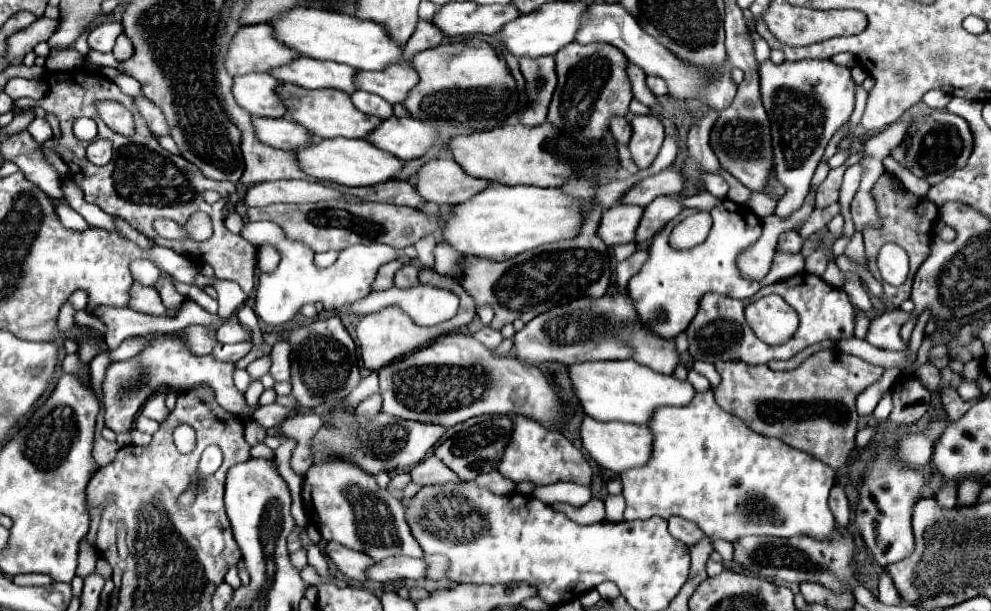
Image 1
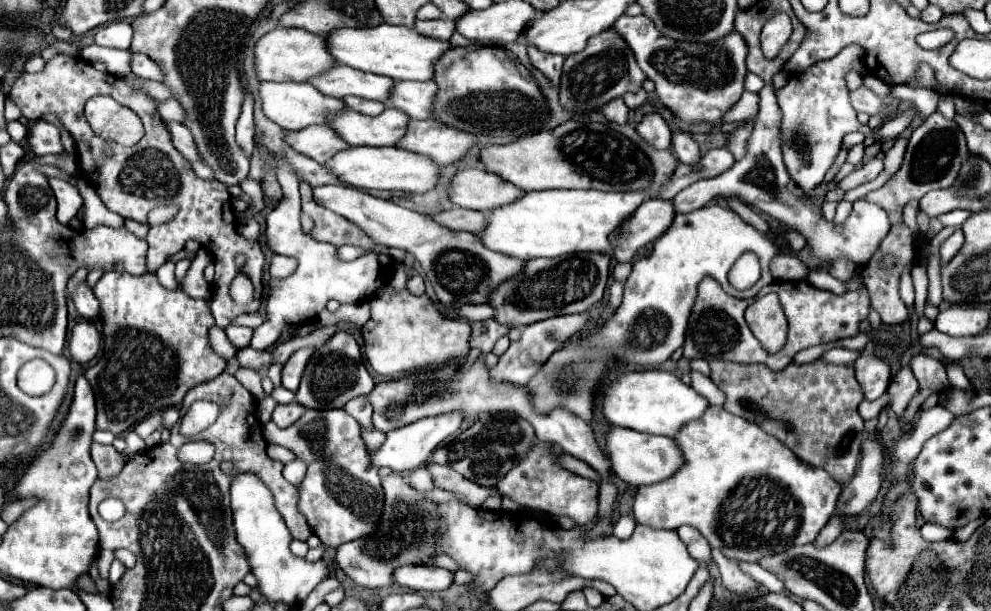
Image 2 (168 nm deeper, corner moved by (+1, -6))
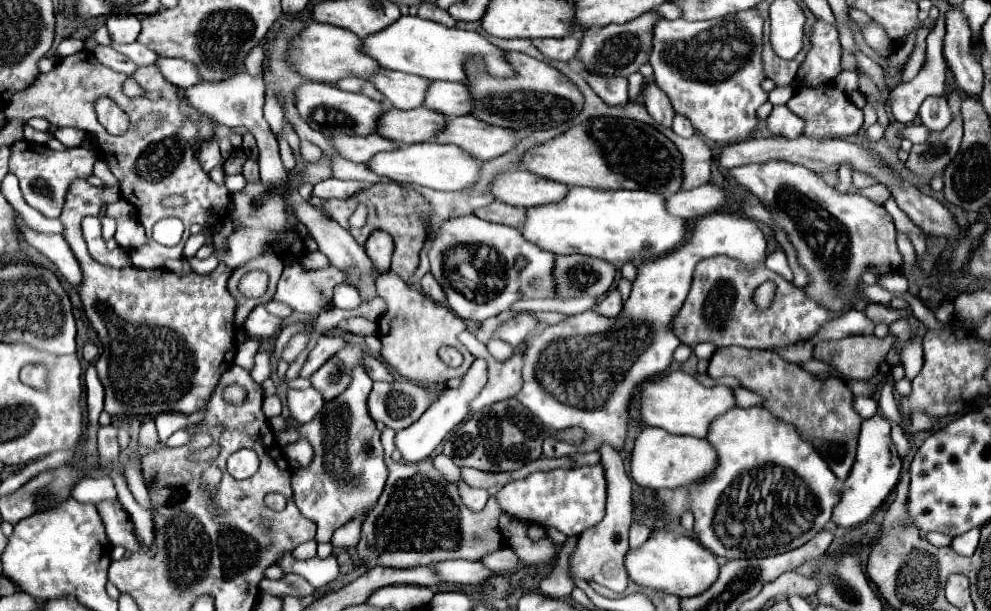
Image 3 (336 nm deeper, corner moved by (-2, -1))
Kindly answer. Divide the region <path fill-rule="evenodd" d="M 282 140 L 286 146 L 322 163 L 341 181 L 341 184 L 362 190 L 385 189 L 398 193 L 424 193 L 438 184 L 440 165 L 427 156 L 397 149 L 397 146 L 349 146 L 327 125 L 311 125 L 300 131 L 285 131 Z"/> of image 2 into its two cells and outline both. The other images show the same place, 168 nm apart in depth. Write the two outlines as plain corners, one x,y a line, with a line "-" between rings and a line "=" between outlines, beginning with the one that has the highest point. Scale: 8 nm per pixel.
311,125
300,131
285,131
282,140
294,152
302,153
322,164
338,151
350,147
327,125
=
350,146
328,158
325,167
341,184
362,190
385,189
398,193
424,193
438,184
440,165
427,156
397,149
397,146

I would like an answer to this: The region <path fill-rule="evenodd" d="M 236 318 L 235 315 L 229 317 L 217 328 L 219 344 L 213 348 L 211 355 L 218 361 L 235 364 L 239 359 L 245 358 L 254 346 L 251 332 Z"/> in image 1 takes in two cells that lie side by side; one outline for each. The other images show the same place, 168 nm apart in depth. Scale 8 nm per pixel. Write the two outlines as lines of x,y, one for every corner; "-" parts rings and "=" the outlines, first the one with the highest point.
235,315
229,317
223,325
217,329
217,338
219,344
233,344
243,341
252,341
252,335
249,329
238,322
=
243,341
233,344
217,344
213,348
211,355
218,361
235,364
239,359
245,358
248,352
252,350
254,344
252,341

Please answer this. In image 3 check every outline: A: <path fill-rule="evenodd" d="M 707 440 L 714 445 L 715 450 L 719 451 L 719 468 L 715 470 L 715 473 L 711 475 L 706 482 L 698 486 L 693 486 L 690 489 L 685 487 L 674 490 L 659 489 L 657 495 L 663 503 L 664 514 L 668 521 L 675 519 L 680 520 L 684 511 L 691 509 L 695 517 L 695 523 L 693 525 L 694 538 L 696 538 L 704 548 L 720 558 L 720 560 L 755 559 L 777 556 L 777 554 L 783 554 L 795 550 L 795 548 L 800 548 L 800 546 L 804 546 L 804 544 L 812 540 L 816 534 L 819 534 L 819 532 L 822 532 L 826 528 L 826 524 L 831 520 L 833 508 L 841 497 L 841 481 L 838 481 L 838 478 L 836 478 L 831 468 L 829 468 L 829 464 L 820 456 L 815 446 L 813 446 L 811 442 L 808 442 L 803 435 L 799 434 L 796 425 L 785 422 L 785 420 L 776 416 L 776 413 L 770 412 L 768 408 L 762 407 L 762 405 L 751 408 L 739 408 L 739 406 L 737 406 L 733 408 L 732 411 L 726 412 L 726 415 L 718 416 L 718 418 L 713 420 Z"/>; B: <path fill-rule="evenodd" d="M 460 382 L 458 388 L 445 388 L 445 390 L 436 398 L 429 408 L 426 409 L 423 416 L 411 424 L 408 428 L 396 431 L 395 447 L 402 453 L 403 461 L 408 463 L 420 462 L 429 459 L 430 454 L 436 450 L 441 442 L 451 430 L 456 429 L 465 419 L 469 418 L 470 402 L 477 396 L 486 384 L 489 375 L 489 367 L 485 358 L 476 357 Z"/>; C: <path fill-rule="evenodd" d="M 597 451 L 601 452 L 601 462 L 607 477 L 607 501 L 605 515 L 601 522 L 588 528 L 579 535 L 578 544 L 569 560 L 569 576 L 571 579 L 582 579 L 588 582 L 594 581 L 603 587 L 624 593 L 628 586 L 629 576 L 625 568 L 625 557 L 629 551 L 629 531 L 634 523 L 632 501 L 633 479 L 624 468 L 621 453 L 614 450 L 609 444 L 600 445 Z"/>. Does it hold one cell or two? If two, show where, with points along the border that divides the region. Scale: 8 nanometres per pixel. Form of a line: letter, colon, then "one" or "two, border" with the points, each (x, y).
A: one
B: one
C: one

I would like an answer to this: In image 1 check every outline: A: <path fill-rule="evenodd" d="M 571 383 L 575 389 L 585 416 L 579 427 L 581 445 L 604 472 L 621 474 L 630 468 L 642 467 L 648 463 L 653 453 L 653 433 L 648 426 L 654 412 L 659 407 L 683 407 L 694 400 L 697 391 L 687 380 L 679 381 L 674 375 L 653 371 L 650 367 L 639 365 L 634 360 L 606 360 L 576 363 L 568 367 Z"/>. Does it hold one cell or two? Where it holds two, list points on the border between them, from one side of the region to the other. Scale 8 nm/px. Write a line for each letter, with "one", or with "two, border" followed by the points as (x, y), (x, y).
A: two, border (585, 416), (589, 415), (603, 421), (621, 420), (647, 426)

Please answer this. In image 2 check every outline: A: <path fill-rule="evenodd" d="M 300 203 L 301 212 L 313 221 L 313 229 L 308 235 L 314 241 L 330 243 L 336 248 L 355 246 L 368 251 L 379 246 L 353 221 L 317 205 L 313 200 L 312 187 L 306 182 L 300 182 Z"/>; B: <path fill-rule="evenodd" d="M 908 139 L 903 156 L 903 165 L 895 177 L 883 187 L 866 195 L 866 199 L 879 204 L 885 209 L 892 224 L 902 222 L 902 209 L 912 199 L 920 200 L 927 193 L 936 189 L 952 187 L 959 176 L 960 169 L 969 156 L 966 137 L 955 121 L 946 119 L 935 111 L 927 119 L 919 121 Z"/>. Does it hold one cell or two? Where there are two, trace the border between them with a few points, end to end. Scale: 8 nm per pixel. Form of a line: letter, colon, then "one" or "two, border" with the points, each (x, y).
A: one
B: one

